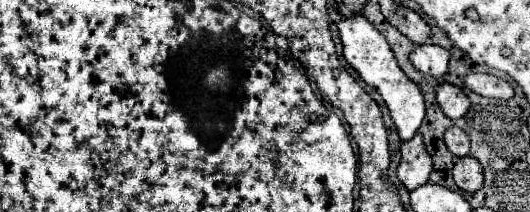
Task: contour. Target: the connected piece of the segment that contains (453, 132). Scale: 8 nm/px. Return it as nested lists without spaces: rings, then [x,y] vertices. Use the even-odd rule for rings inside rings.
[[[448,127],[444,133],[444,143],[456,157],[464,157],[470,151],[470,139],[460,127]]]

